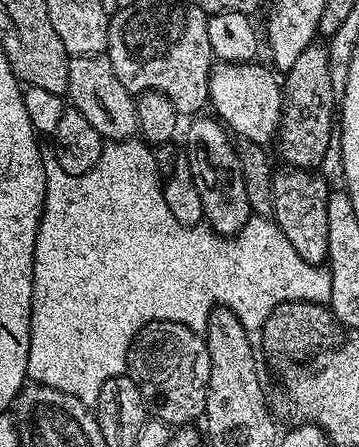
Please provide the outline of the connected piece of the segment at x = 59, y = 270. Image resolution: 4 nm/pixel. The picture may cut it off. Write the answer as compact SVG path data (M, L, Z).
M137 137L110 140L103 145L100 160L87 174L69 174L60 168L53 153L42 155L44 176L46 177L46 199L42 205L42 219L38 225L36 248L34 249L34 275L32 276L32 296L30 298L30 347L28 348L27 379L31 383L48 388L56 388L60 392L68 392L68 396L76 396L80 404L94 407L100 396L100 388L104 388L107 380L126 373L126 357L130 351L132 340L138 335L138 330L147 326L149 322L179 322L188 328L205 331L210 311L219 304L224 304L238 317L242 326L248 332L261 331L262 325L268 320L272 308L282 302L329 303L334 291L334 280L329 269L313 266L288 244L288 236L279 228L278 223L266 216L251 216L244 224L244 228L233 236L219 236L205 224L185 226L172 216L168 204L162 195L160 175L157 172L153 149L145 141Z

